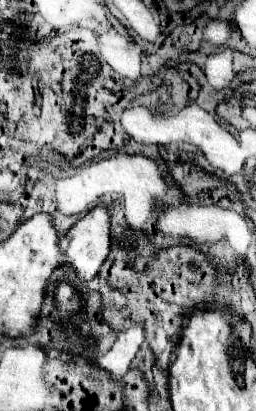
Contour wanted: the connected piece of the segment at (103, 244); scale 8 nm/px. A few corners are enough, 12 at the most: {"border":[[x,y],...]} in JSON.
{"border":[[96,206],[60,238],[64,266],[98,276],[112,244],[110,210]]}

